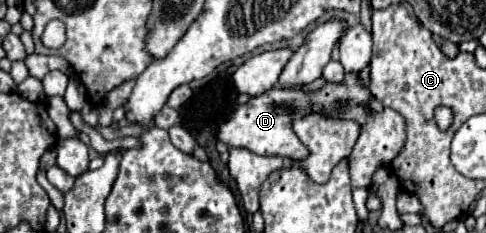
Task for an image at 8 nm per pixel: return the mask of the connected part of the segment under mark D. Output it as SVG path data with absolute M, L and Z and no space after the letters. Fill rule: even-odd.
M346 73L342 83L326 83L324 87L320 87L318 91L302 91L302 89L270 89L258 97L252 97L248 103L240 105L220 127L218 127L218 139L224 141L228 147L244 147L256 155L280 155L280 157L288 157L292 161L302 161L304 157L308 157L308 147L304 147L300 143L300 139L296 137L294 129L292 129L292 121L314 113L322 113L324 117L336 117L336 119L352 119L360 125L360 137L352 149L352 187L370 187L372 185L372 175L380 169L390 165L396 155L402 151L404 141L406 141L406 123L404 117L394 111L394 109L384 109L384 111L374 111L370 107L370 99L372 93L370 89L360 83L360 73Z

